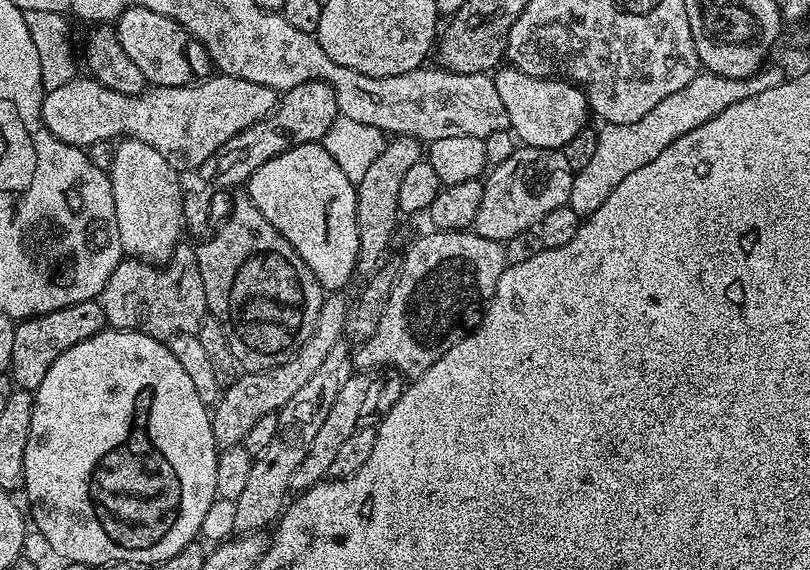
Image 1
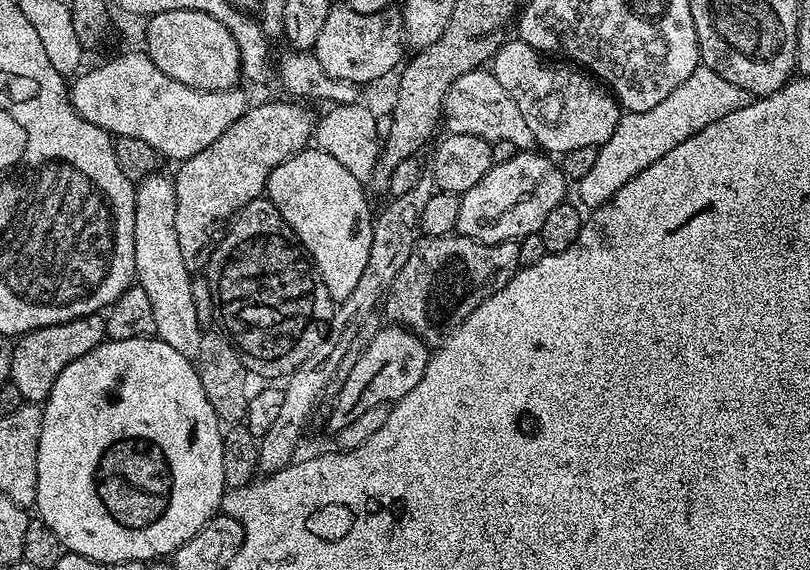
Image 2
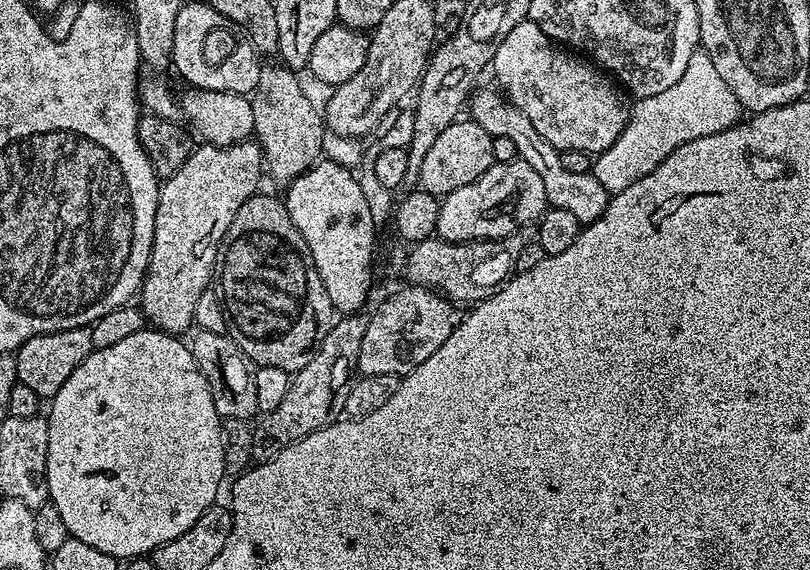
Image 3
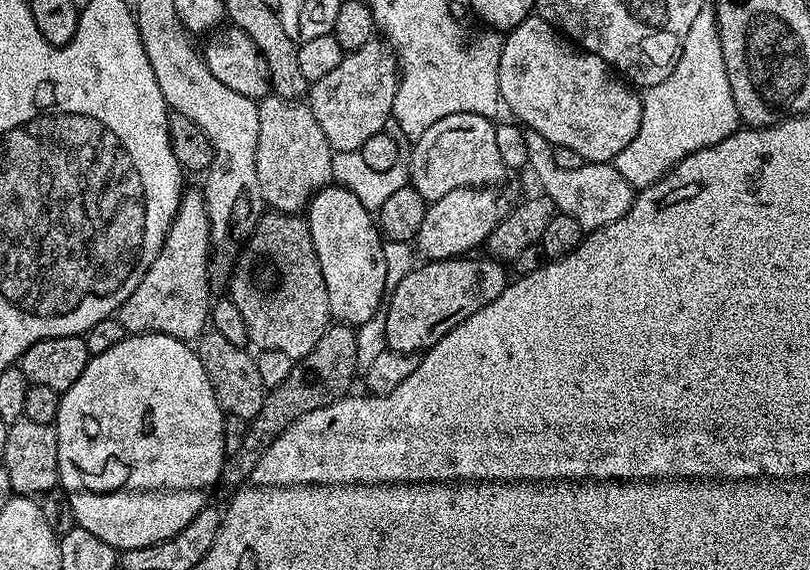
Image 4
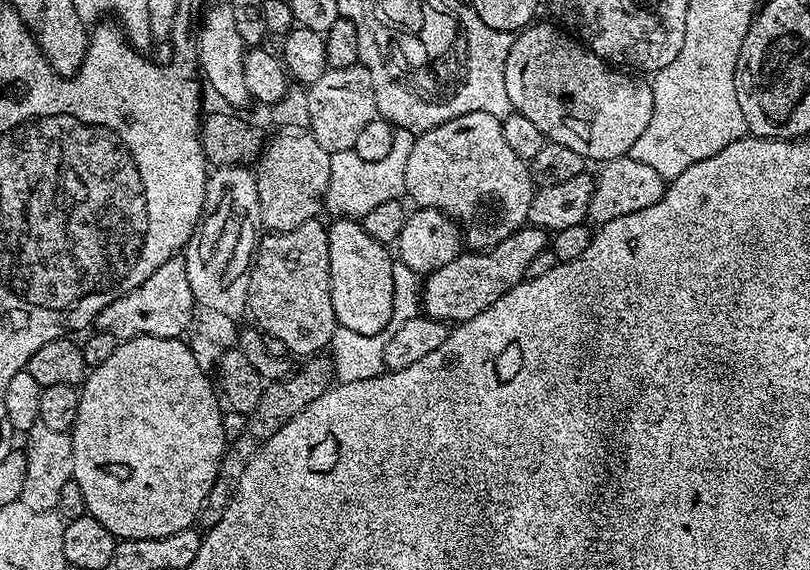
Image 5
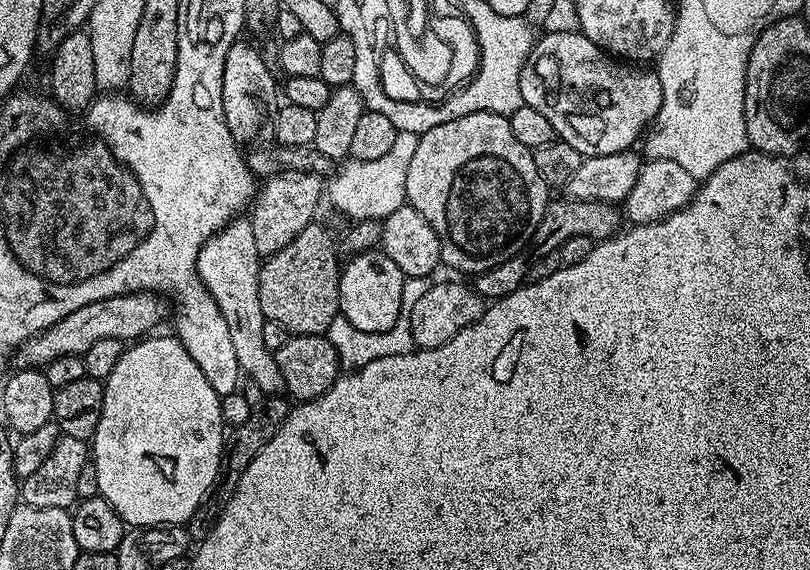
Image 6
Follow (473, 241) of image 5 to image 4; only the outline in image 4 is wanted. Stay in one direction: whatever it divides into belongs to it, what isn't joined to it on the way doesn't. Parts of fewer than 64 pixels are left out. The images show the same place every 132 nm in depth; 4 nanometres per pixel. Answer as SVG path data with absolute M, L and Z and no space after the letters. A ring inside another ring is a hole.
M463 112L438 118L426 134L415 137L410 161L410 184L426 201L434 201L450 194L455 188L496 186L506 175L498 145L494 139L496 124L482 114Z

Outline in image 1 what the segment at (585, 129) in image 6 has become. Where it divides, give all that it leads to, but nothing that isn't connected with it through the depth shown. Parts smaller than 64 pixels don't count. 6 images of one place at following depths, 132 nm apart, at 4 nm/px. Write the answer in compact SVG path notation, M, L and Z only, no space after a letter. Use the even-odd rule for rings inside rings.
M511 66L501 67L494 79L498 95L506 106L508 128L515 132L521 145L560 150L589 123L590 109L584 89L569 81L531 76Z

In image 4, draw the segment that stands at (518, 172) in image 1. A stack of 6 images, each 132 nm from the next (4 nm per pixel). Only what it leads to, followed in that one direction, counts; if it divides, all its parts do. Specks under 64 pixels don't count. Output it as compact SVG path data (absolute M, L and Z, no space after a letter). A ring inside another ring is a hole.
M473 186L455 188L442 198L431 201L426 210L426 218L422 218L422 227L418 229L414 248L425 261L454 260L469 255L471 248L476 248L487 241L488 235L506 218L514 207L511 200L496 186Z

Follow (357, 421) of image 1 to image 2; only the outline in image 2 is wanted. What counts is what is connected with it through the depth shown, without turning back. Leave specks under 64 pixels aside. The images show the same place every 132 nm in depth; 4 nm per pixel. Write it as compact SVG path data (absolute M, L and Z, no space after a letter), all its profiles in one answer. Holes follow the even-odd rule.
M389 323L381 326L378 334L370 338L370 346L362 350L358 362L343 373L344 385L336 396L336 405L328 416L329 433L342 431L358 414L370 410L370 406L379 404L393 405L402 399L418 382L422 382L422 374L426 374L426 366L430 359L429 345L425 344L411 328Z

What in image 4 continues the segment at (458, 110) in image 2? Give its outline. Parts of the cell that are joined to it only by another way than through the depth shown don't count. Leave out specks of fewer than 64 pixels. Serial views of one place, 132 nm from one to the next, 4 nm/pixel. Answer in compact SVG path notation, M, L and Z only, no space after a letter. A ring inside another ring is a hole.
M531 130L525 131L526 150L528 151L528 168L536 175L541 184L543 195L552 199L557 213L570 215L584 228L585 233L596 228L610 226L610 222L618 222L626 210L630 210L634 199L634 190L622 174L618 174L615 163L589 164L581 162L574 170L562 170L554 162L553 145L549 144L542 134Z

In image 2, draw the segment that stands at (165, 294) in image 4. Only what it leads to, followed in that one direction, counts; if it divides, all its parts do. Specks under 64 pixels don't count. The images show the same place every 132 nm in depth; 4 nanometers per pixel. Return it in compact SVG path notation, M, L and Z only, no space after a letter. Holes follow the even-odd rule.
M285 99L253 103L230 130L224 131L222 138L214 138L206 150L198 150L194 158L177 167L180 169L174 175L174 230L178 230L178 247L189 272L196 274L199 268L200 271L207 269L222 226L227 225L241 208L265 195L270 174L278 165L309 147L317 117L300 105L303 103Z

